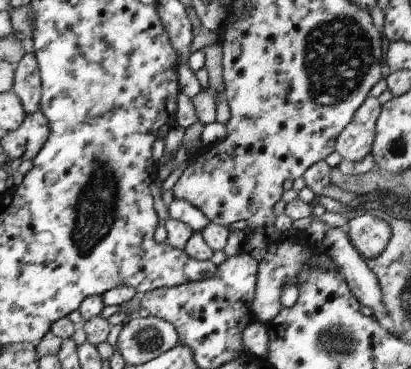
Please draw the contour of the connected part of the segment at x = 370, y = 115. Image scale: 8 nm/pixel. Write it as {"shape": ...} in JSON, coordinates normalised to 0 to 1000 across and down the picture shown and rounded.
{"shape":[[[893,263],[864,301],[854,331],[825,360],[818,409],[835,431],[854,439],[883,436],[903,417],[929,285],[917,263]]]}

